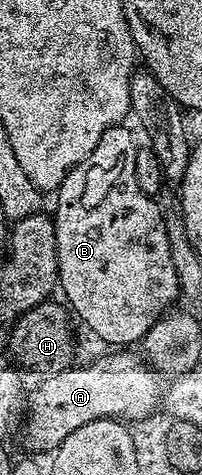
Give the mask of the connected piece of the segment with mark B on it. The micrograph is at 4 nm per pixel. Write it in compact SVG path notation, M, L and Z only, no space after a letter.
M111 126L102 132L102 140L98 140L94 152L68 173L54 194L59 289L64 289L71 313L112 348L128 348L133 345L131 342L139 343L151 326L169 312L176 294L181 293L174 260L170 260L170 240L166 236L161 203L138 188L138 176L134 176L138 143L126 127Z

